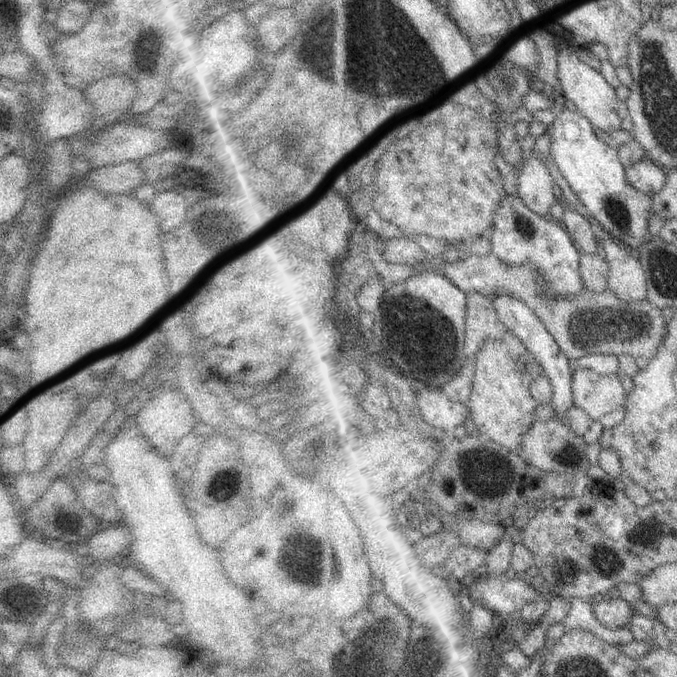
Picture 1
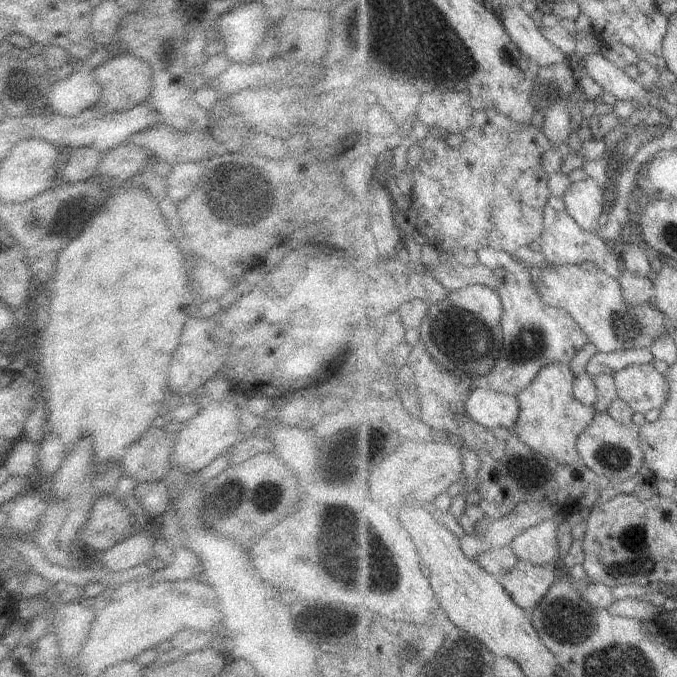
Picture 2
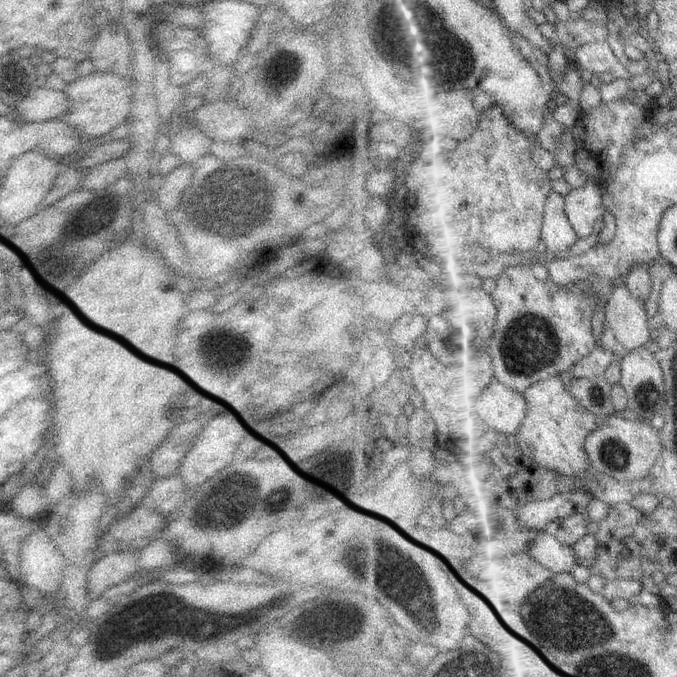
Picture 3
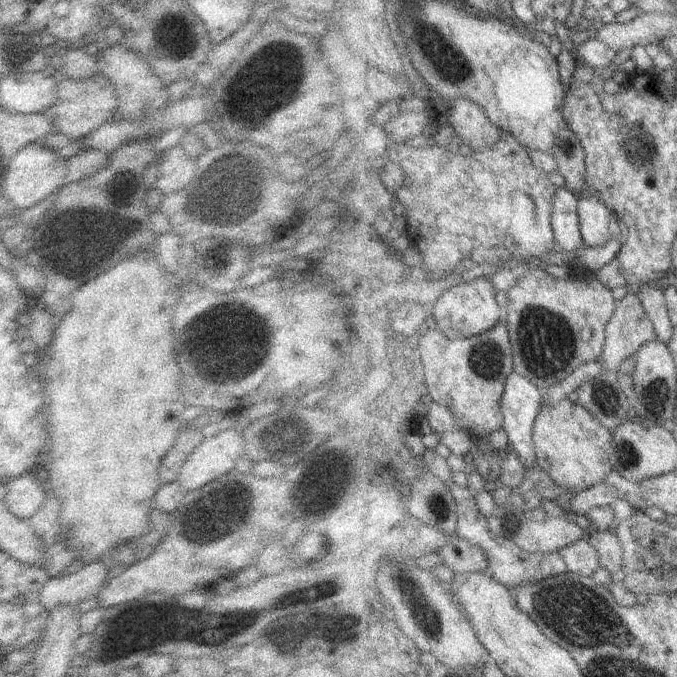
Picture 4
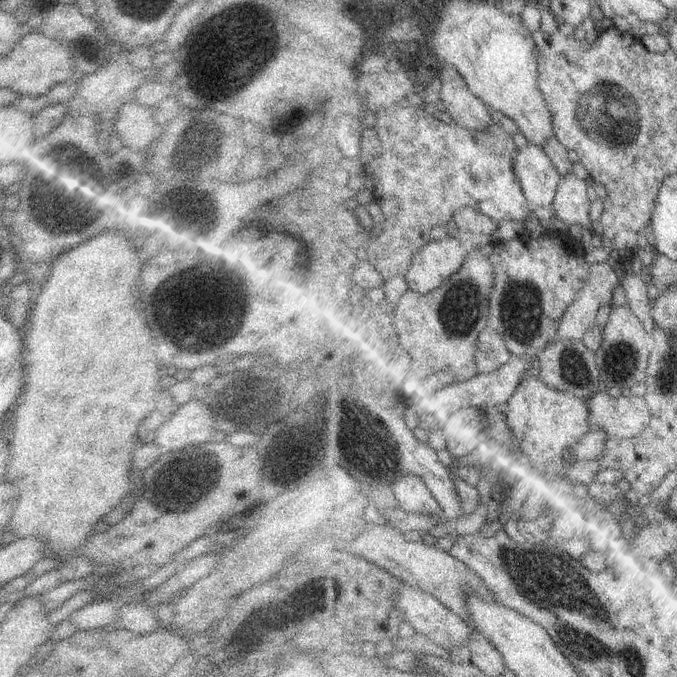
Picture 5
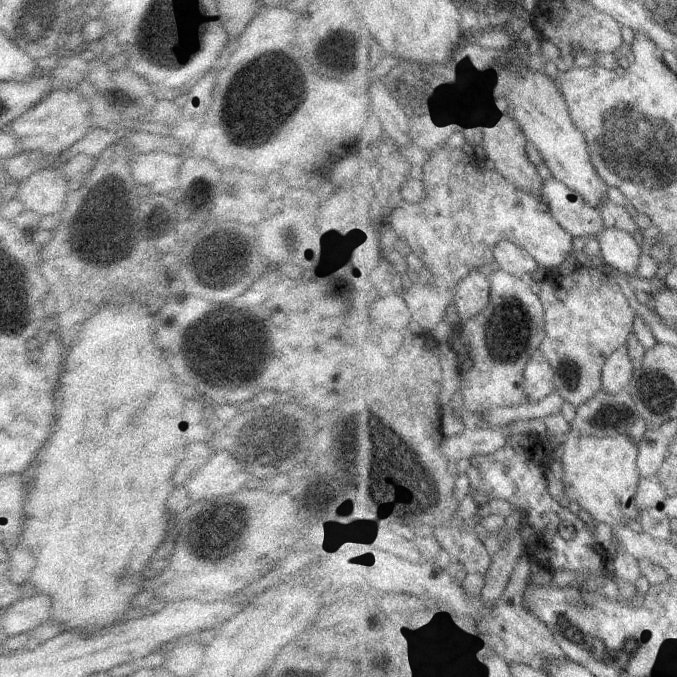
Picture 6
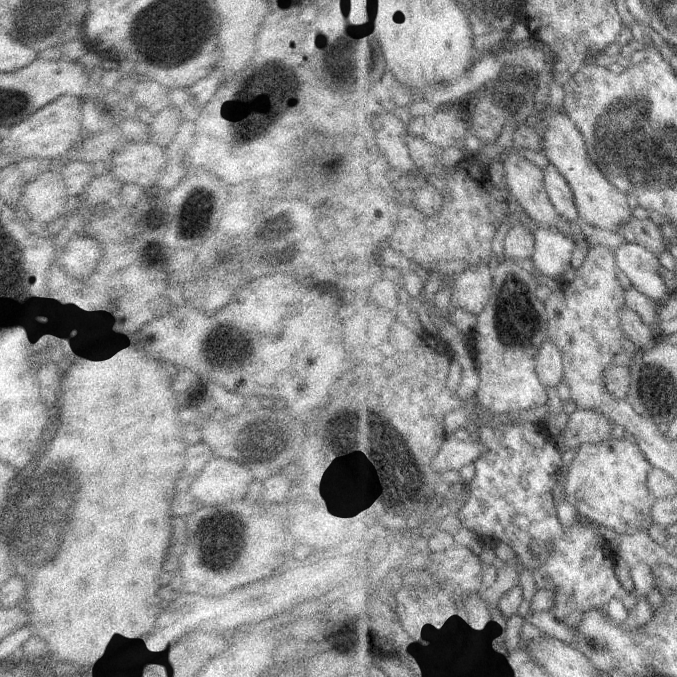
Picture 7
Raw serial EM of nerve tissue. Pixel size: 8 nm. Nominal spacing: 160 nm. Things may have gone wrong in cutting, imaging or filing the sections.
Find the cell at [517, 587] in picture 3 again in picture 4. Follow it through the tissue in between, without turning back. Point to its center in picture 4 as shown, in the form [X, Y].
[508, 563]

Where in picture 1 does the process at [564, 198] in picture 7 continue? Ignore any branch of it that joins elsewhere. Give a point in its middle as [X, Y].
[521, 239]

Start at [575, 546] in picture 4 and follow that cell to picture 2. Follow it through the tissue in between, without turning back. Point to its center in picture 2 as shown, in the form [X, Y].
[540, 545]

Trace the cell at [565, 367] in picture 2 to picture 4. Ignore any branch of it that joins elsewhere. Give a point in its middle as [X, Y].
[571, 443]

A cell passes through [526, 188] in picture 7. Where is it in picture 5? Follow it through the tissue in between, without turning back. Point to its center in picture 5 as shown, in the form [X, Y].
[462, 104]

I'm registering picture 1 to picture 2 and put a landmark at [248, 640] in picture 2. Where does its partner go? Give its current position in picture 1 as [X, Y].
[211, 645]

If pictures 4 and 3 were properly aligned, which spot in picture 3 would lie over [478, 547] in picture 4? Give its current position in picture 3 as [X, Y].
[475, 560]

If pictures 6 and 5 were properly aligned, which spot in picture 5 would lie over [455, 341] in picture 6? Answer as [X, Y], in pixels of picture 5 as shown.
[419, 301]

